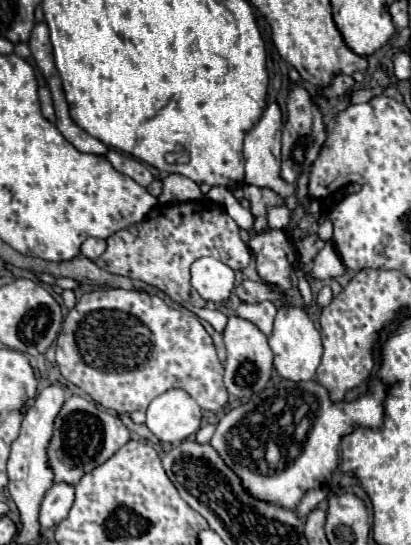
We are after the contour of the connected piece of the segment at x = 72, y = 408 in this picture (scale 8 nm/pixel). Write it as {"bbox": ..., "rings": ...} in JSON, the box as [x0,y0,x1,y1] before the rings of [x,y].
{"bbox":[48,395,128,485],"rings":[[[70,395],[56,417],[54,437],[48,449],[48,457],[54,469],[54,481],[68,481],[76,485],[84,473],[110,459],[124,443],[128,443],[128,439],[128,429],[114,413],[100,409],[98,405],[80,395]]]}

